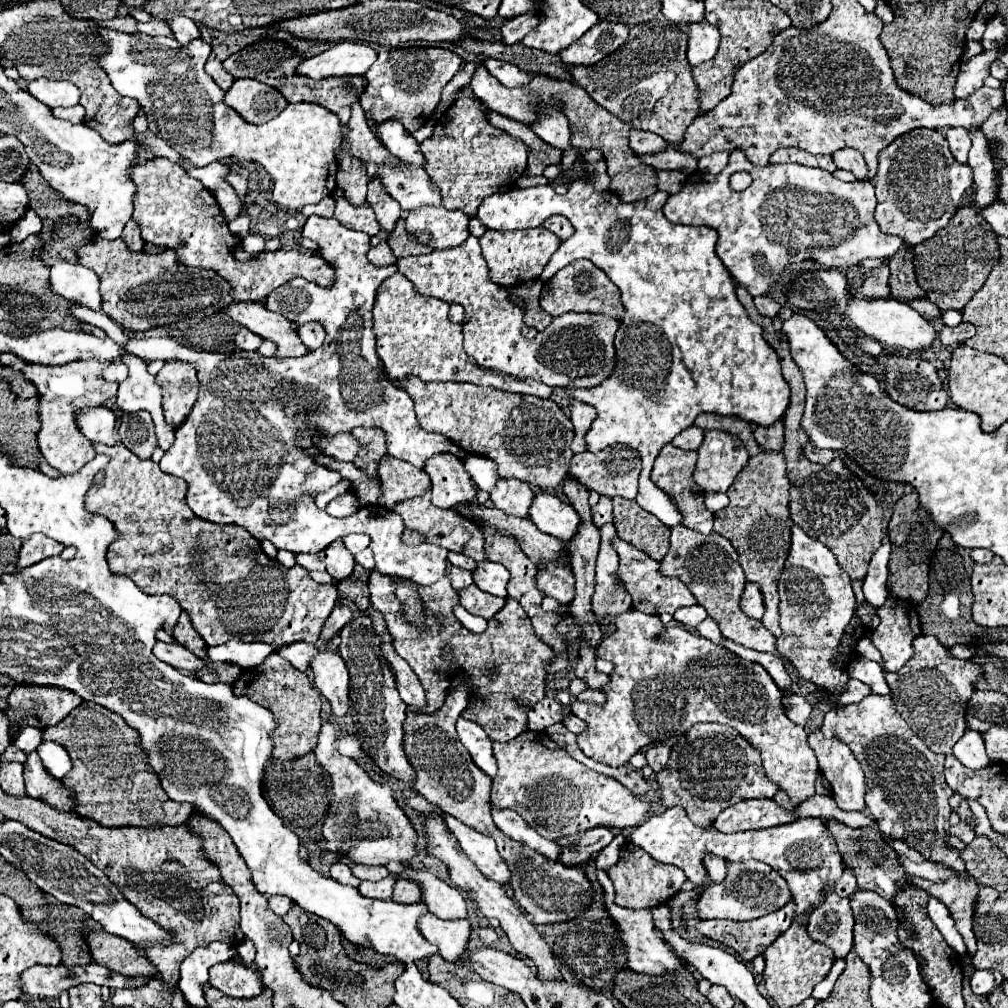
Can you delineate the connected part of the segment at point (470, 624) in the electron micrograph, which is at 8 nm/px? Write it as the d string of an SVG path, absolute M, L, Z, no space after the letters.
M455 605L455 617L471 631L471 633L483 633L485 629L487 629L487 621L485 619L481 619L481 617L475 617L475 615L471 615L471 613L467 613L461 605Z

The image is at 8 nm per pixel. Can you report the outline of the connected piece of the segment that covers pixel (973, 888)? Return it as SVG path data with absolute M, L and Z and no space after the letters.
M913 877L915 885L921 889L927 889L931 895L935 895L939 901L943 901L955 919L957 931L963 935L965 945L969 949L969 955L975 953L975 935L971 929L973 923L973 905L977 895L977 883L975 881L959 881L949 879L945 883L931 883L921 877Z

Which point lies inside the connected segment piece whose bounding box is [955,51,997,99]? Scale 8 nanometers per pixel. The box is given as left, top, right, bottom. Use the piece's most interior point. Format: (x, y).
(974, 71)

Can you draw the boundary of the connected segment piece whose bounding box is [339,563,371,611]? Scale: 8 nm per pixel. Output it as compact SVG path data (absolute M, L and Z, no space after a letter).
M355 563L353 573L343 579L343 583L339 583L339 593L345 595L347 599L351 599L361 611L369 609L369 587L367 587L367 579L369 579L369 571L363 569L359 563Z

